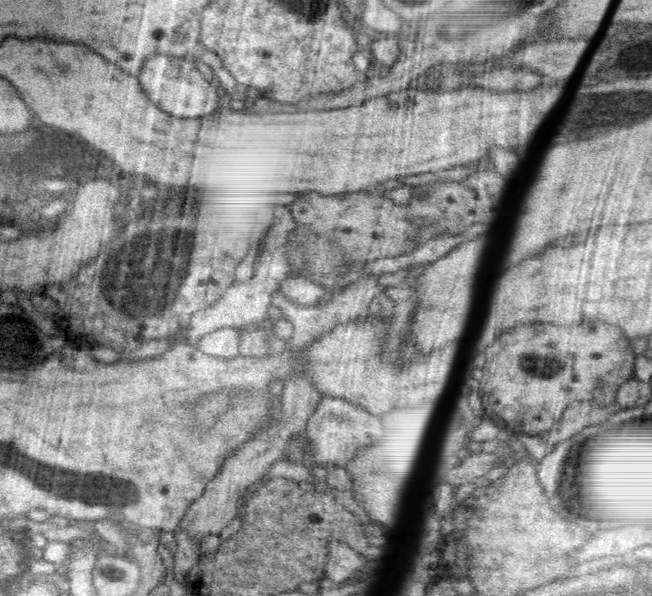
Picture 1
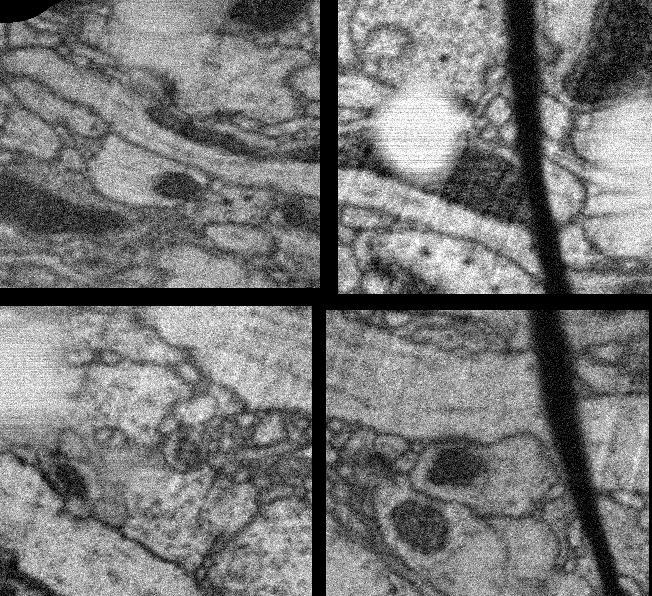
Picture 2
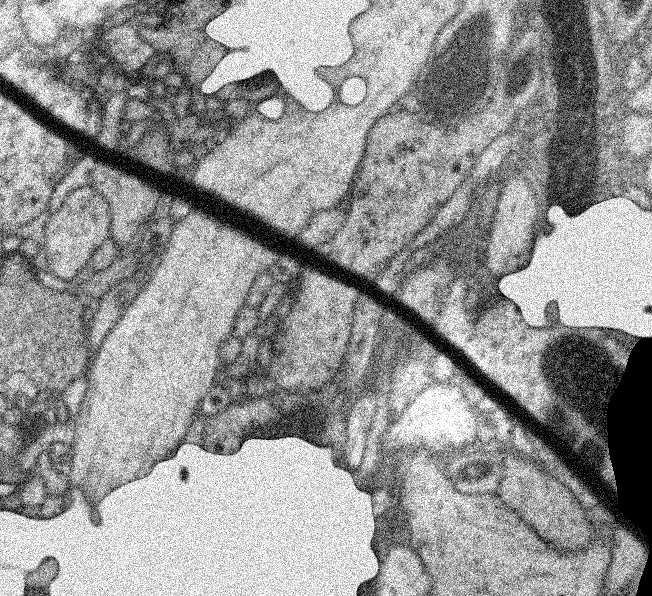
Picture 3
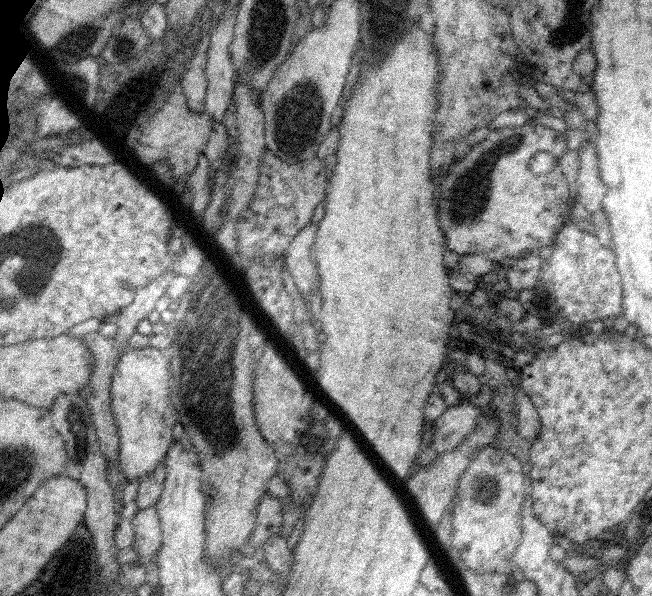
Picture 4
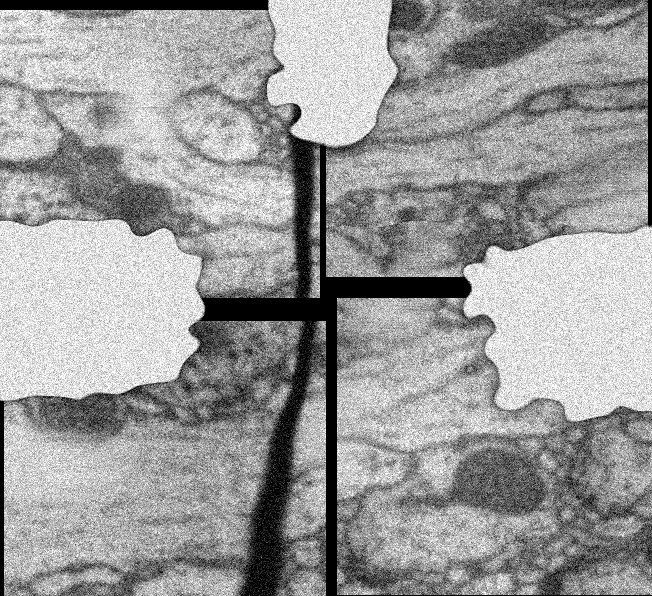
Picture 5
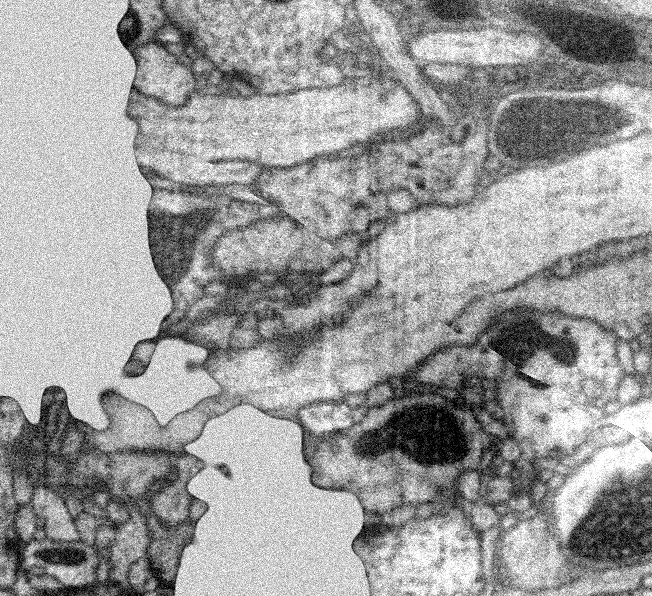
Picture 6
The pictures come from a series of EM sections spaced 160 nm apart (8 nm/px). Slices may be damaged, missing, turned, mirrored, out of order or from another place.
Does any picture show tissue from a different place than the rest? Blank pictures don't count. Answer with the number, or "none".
none

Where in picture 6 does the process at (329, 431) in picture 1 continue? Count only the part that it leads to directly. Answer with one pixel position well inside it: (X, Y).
(323, 418)

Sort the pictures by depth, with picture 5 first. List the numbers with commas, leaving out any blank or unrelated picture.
5, 1, 6, 3, 4, 2

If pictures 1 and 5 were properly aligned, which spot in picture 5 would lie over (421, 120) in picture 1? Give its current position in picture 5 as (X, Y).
(407, 137)

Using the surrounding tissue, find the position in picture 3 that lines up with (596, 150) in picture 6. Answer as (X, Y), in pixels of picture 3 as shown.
(453, 5)

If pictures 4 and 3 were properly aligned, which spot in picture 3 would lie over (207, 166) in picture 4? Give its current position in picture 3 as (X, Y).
(485, 189)

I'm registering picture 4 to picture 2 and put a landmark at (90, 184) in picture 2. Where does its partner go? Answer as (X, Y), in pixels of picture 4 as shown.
(333, 61)

